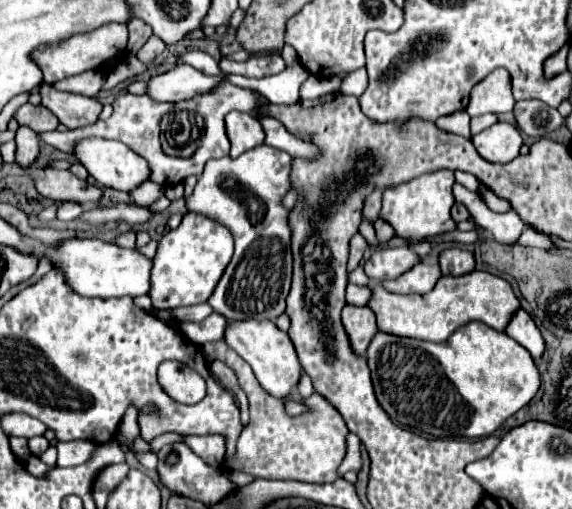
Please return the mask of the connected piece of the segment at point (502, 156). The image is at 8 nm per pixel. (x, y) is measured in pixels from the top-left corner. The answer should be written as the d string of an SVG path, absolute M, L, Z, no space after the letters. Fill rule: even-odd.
M496 123L472 137L476 151L490 163L506 163L518 157L522 147L520 131L510 123Z

